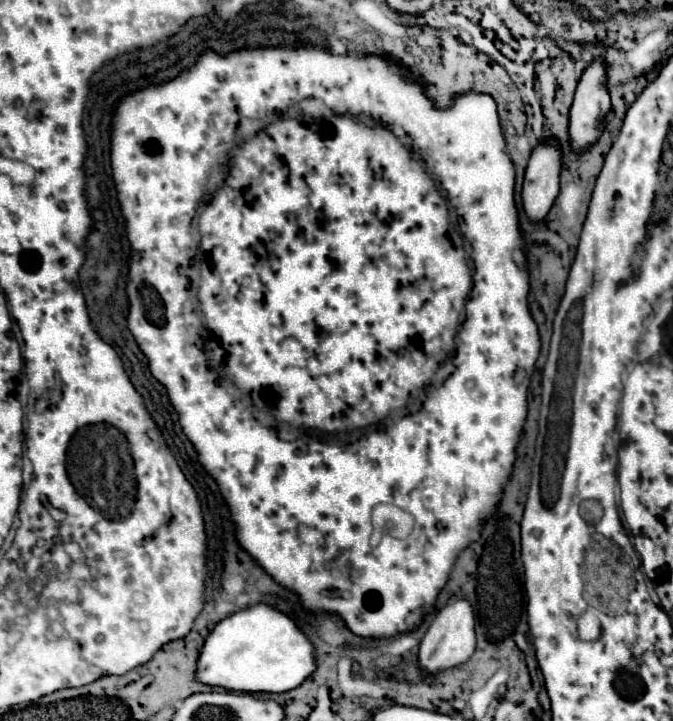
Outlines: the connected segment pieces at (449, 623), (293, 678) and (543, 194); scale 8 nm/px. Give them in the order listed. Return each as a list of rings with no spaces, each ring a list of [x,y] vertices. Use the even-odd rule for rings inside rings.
[[[451,597],[443,609],[437,611],[433,623],[429,625],[425,637],[419,647],[419,665],[429,673],[437,673],[441,669],[457,667],[469,659],[475,651],[475,613],[467,599]]]
[[[257,603],[215,625],[201,649],[197,679],[229,691],[283,693],[299,687],[315,667],[315,647],[303,629],[273,605]]]
[[[543,143],[531,153],[525,183],[521,191],[523,211],[529,221],[539,223],[547,217],[557,193],[559,193],[561,151],[553,143]]]

